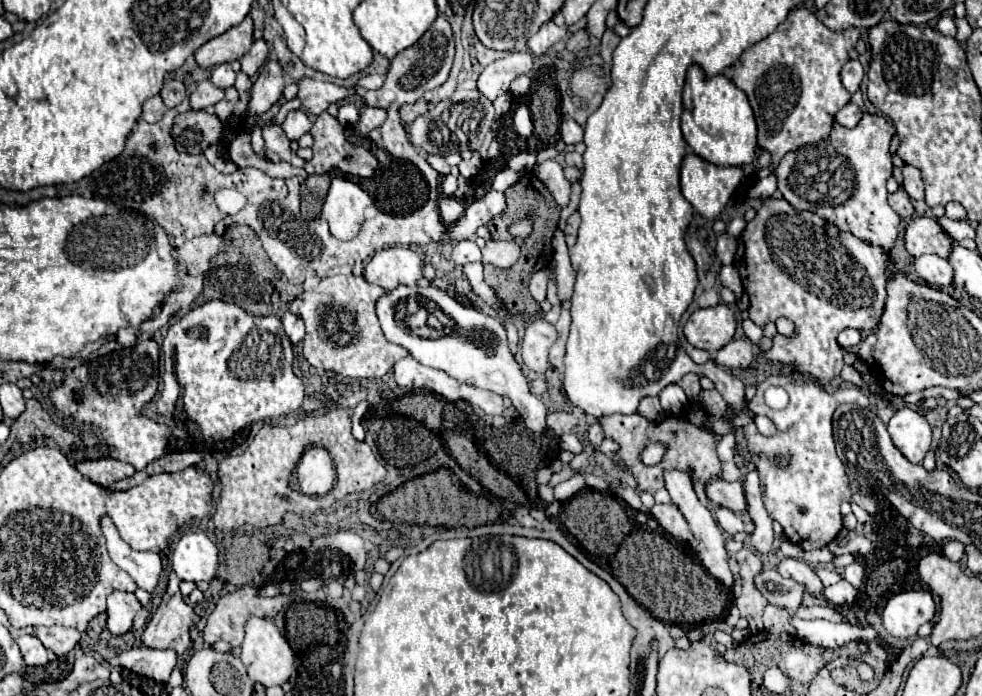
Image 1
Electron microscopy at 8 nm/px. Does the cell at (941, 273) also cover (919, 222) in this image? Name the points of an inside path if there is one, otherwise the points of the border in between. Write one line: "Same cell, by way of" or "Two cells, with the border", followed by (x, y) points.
Two cells, with the border (915, 258), (921, 257), (925, 254), (934, 254), (938, 255), (938, 257), (942, 257), (942, 259), (948, 260)

